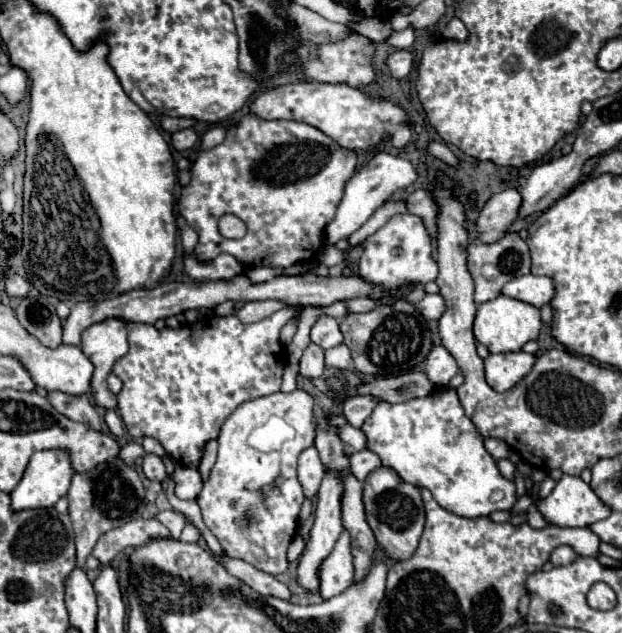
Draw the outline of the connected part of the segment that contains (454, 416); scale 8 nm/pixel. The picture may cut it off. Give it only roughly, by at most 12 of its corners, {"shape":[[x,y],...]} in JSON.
{"shape":[[454,389],[380,403],[368,449],[446,511],[510,511]]}

